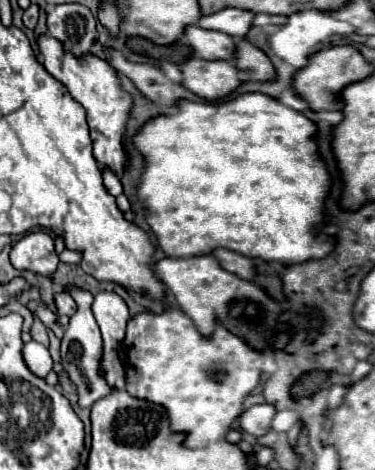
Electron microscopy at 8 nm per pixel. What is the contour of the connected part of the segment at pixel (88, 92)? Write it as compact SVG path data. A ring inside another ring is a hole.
M46 33L38 37L38 49L44 57L46 71L54 79L62 81L66 85L66 89L70 91L70 95L86 109L90 137L94 143L94 157L96 157L98 165L110 167L114 173L120 175L126 167L126 153L122 149L122 133L124 133L124 127L128 121L132 97L120 87L118 75L114 73L114 69L110 69L108 61L104 61L92 53L84 53L84 55L76 57L74 53L64 51L64 45Z

